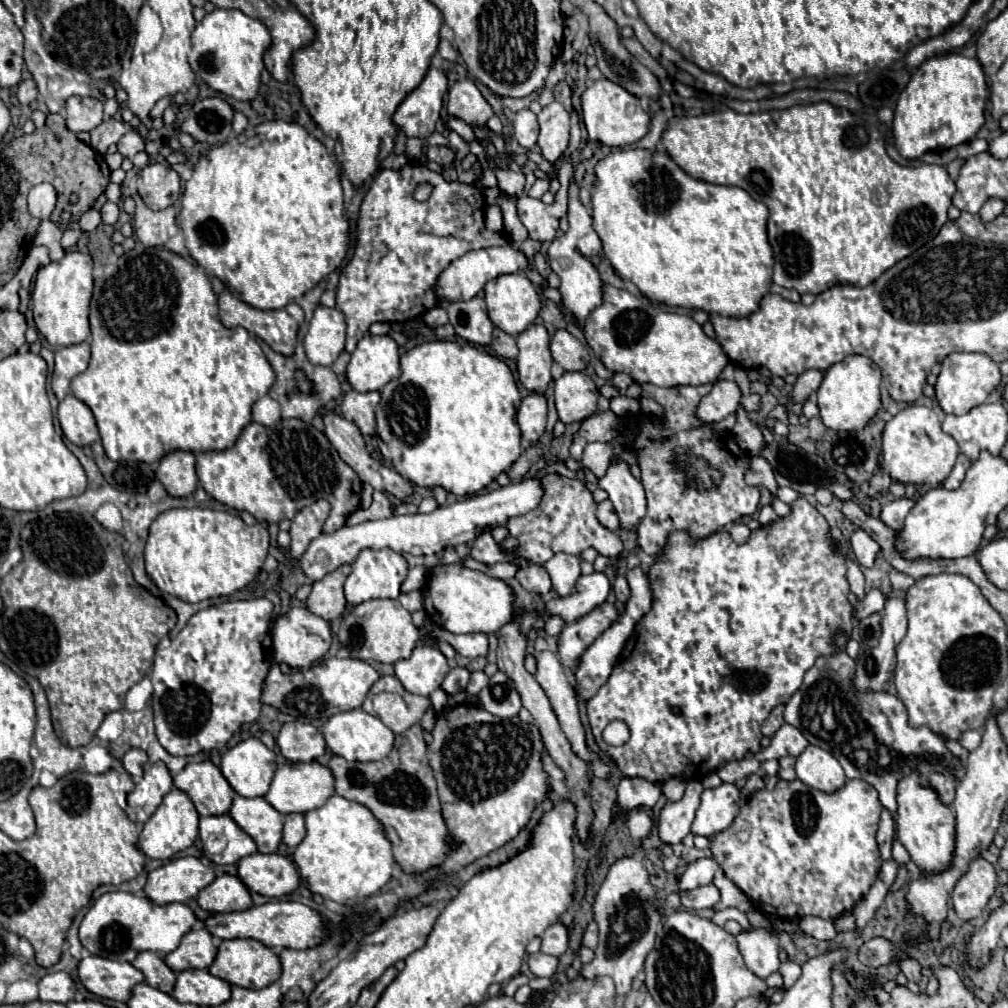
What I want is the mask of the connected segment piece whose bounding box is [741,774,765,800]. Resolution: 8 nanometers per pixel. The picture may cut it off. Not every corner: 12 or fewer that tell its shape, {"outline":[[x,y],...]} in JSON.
{"outline":[[757,774],[747,778],[741,798],[749,798],[755,790],[765,788],[763,778]]}

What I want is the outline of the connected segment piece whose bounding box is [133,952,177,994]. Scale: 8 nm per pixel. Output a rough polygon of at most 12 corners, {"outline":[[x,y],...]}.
{"outline":[[141,952],[133,966],[145,982],[167,994],[177,974],[155,952]]}

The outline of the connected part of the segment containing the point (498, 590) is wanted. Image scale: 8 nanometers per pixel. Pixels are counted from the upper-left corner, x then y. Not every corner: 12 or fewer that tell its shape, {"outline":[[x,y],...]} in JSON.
{"outline":[[435,566],[429,618],[453,634],[493,634],[513,620],[503,580]]}

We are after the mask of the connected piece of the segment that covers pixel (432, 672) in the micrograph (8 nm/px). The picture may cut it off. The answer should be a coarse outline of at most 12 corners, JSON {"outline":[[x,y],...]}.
{"outline":[[435,644],[415,646],[395,662],[405,690],[429,696],[447,672]]}

